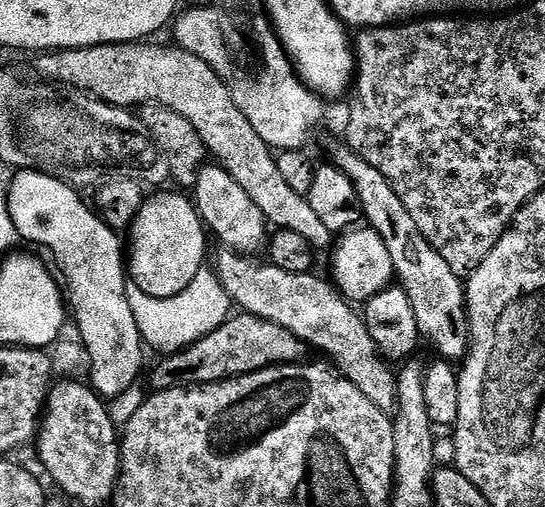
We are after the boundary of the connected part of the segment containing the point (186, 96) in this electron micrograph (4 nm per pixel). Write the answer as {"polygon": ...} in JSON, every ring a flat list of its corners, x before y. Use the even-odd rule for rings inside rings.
{"polygon":[[154,42,101,44,91,48,44,52,35,59,38,61,34,68,43,81,78,88,104,102,115,104,117,108,130,110,135,107,133,104,158,104,183,115,195,127,207,153,215,156,221,168,236,178,244,194,260,206,267,222,275,229,293,230,303,235,316,250,329,249,332,234,328,226,320,222,305,195,288,186,287,179,280,174,275,150,260,138,248,118,240,112,240,107,233,101,231,85,195,54,177,46,165,48,162,44,150,43]]}

